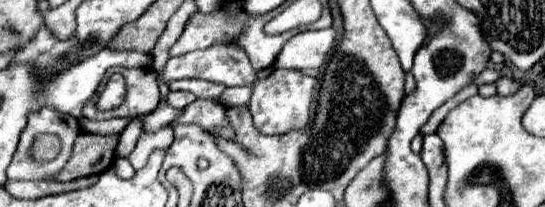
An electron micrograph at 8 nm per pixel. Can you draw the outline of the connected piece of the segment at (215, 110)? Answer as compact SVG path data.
M196 99L194 103L190 103L184 113L170 123L170 127L174 127L183 123L196 123L202 125L206 131L218 131L224 137L232 137L232 129L228 127L226 115L224 115L224 105L220 101L200 101Z

